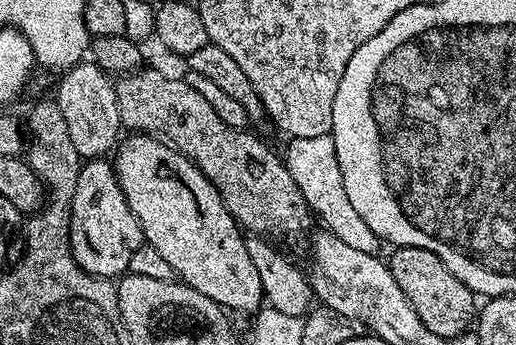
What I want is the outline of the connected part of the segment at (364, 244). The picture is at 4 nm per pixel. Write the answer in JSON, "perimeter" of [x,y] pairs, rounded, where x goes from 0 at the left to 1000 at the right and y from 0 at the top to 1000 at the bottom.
{"perimeter":[[[640,388],[583,394],[562,403],[554,417],[558,423],[552,467],[560,510],[568,510],[576,545],[583,545],[583,568],[591,568],[605,623],[616,641],[618,632],[626,641],[624,664],[653,684],[653,696],[665,699],[667,707],[694,719],[698,730],[733,739],[738,696],[723,672],[723,661],[715,661],[715,649],[707,649],[707,638],[700,638],[700,626],[692,626],[676,568],[669,559],[669,510],[661,510],[661,475],[653,475],[653,429]]]}

